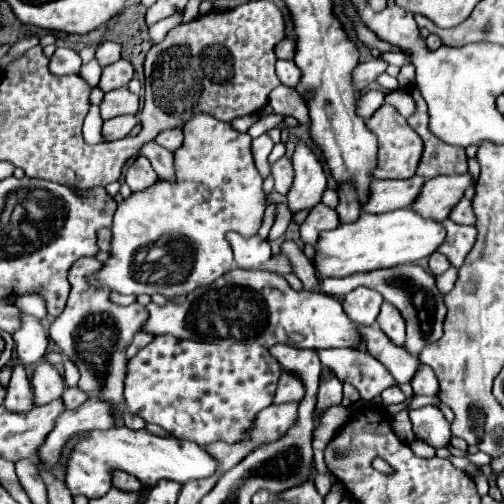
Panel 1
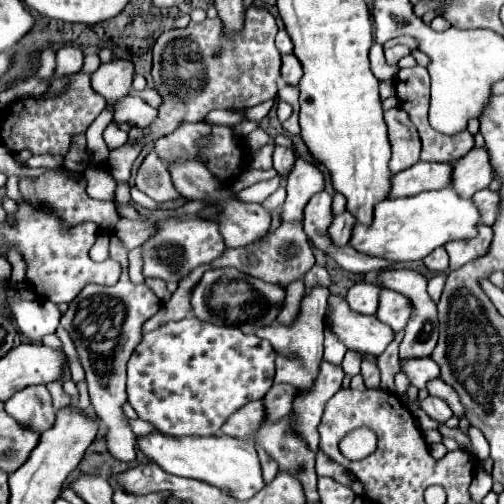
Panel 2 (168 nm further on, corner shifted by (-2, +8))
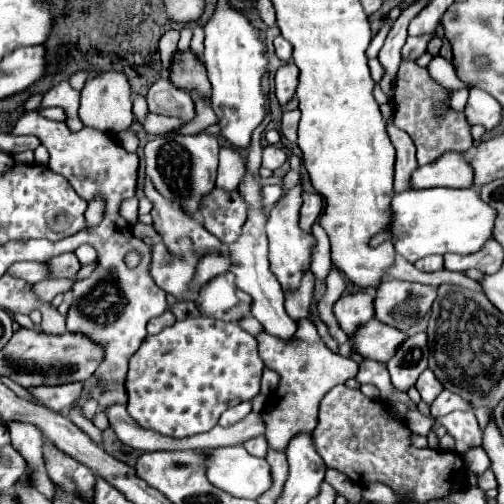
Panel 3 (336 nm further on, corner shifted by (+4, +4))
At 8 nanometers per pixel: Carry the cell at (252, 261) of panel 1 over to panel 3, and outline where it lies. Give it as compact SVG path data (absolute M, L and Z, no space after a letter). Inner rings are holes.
M215 188L209 196L203 198L201 216L205 230L229 246L239 238L241 228L247 220L247 204L237 194L237 190L225 192Z

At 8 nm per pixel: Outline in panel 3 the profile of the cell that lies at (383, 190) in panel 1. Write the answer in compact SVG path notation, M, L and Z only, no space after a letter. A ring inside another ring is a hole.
M445 152L435 162L419 166L413 172L413 188L471 188L473 186L473 168L465 154Z

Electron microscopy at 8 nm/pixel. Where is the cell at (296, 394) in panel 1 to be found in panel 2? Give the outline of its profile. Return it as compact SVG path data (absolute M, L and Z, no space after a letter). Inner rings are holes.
M275 384L265 394L265 406L267 406L267 424L277 422L279 418L293 412L293 400L297 396L297 388L291 384Z

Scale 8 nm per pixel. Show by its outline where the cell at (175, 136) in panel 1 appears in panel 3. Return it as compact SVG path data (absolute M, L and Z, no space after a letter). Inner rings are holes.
M207 132L199 134L165 134L157 136L145 146L145 162L147 176L151 178L157 192L161 192L169 202L177 202L179 208L189 212L189 216L199 218L201 196L207 196L215 188L219 160L219 138Z

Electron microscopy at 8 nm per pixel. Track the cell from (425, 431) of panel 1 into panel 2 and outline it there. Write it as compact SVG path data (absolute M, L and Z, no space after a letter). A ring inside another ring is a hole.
M427 396L425 400L415 400L415 404L417 404L429 418L433 418L433 420L439 422L439 424L445 424L445 422L453 416L451 408L449 408L441 398Z

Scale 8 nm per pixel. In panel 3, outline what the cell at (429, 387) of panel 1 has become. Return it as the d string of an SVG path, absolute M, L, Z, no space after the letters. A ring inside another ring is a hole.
M451 412L443 418L439 418L439 424L447 428L447 432L455 438L457 452L467 452L473 446L481 446L483 430L477 424L477 418L473 412Z

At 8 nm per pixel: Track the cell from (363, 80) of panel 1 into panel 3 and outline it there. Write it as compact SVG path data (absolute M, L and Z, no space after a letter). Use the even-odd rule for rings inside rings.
M423 34L423 36L417 36L417 38L407 38L401 54L405 58L419 58L421 54L427 52L427 44L431 42L431 38L435 38L435 34Z

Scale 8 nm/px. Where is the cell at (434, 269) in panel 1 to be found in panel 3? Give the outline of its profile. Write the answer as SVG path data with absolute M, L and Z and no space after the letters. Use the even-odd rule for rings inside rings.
M425 256L415 262L415 266L423 272L435 272L443 268L443 256Z

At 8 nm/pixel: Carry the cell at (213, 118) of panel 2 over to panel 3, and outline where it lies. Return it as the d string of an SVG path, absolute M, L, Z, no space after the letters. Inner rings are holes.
M159 78L147 94L147 104L149 112L153 114L163 114L163 116L179 116L185 122L193 120L195 116L195 106L193 100L187 92L171 84L167 78Z

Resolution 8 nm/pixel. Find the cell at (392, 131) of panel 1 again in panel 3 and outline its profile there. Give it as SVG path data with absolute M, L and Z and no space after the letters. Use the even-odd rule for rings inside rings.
M387 126L389 138L397 150L397 162L395 162L395 192L405 192L411 190L411 174L417 168L417 158L415 158L415 144L413 140L399 130L397 126Z

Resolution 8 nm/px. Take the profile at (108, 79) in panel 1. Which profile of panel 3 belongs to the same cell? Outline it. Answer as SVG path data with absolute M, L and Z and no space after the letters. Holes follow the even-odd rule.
M103 72L95 78L89 78L85 88L81 90L79 118L85 126L107 132L107 134L119 134L123 130L127 130L133 122L131 88L129 88L127 78L121 72Z

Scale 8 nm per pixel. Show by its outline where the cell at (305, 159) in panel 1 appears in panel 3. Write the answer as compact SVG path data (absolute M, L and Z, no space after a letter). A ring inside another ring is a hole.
M301 186L291 188L271 210L267 222L267 236L269 236L269 260L271 272L279 280L283 292L293 292L299 288L303 274L311 266L311 254L315 248L315 238L311 232L299 228L299 208L301 208Z

